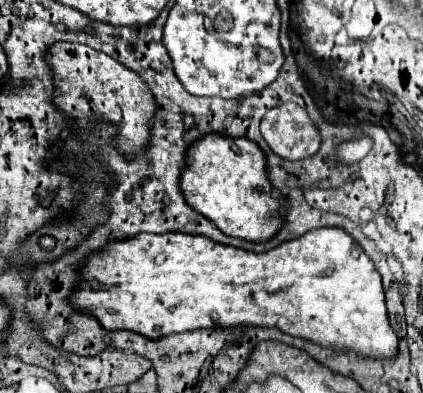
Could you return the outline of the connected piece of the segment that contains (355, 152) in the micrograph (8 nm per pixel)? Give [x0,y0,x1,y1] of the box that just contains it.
[337,138,371,164]

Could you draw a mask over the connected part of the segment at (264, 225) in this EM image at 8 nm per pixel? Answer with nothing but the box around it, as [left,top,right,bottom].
[179,132,281,242]

